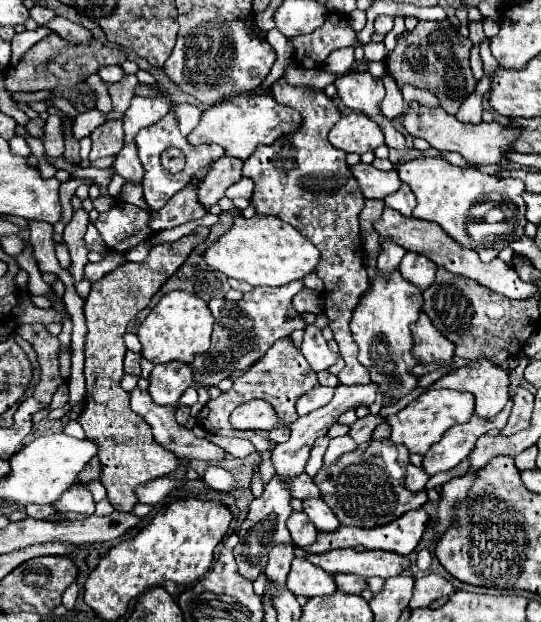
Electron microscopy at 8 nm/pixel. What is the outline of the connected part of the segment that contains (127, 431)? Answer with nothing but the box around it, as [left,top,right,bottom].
[80,227,210,511]

